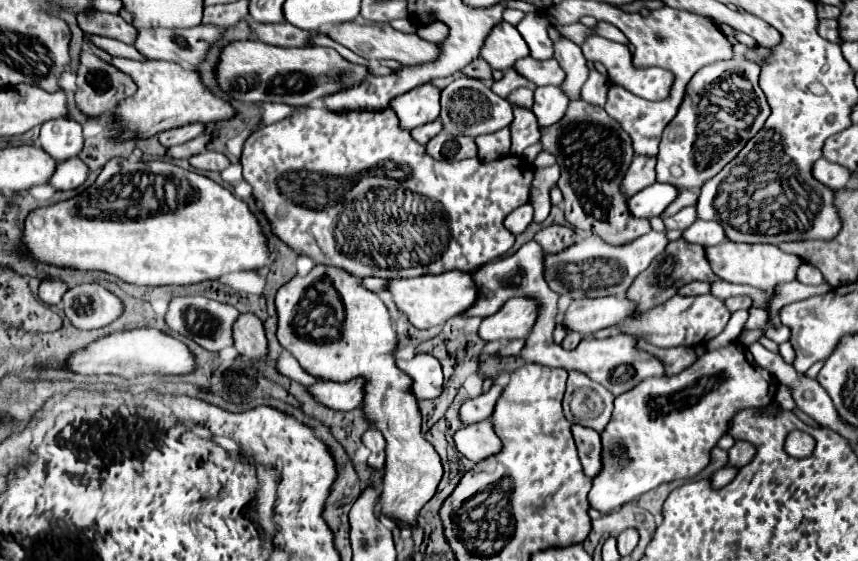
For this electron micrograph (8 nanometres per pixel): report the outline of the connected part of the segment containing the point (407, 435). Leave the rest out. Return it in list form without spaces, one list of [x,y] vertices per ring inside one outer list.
[[[314,266],[310,274],[294,276],[288,284],[284,284],[278,290],[276,312],[278,312],[276,338],[280,346],[286,348],[310,376],[316,376],[322,382],[350,382],[354,378],[364,378],[364,388],[362,388],[364,418],[372,424],[372,428],[378,428],[386,440],[384,488],[380,496],[382,514],[408,524],[416,524],[416,516],[420,508],[436,492],[436,486],[442,478],[442,464],[434,446],[428,440],[424,440],[420,432],[422,416],[418,410],[418,400],[412,396],[412,378],[400,372],[400,368],[396,368],[396,360],[392,352],[396,350],[398,338],[392,326],[388,308],[378,298],[378,294],[366,290],[360,284],[360,278],[340,268]]]

